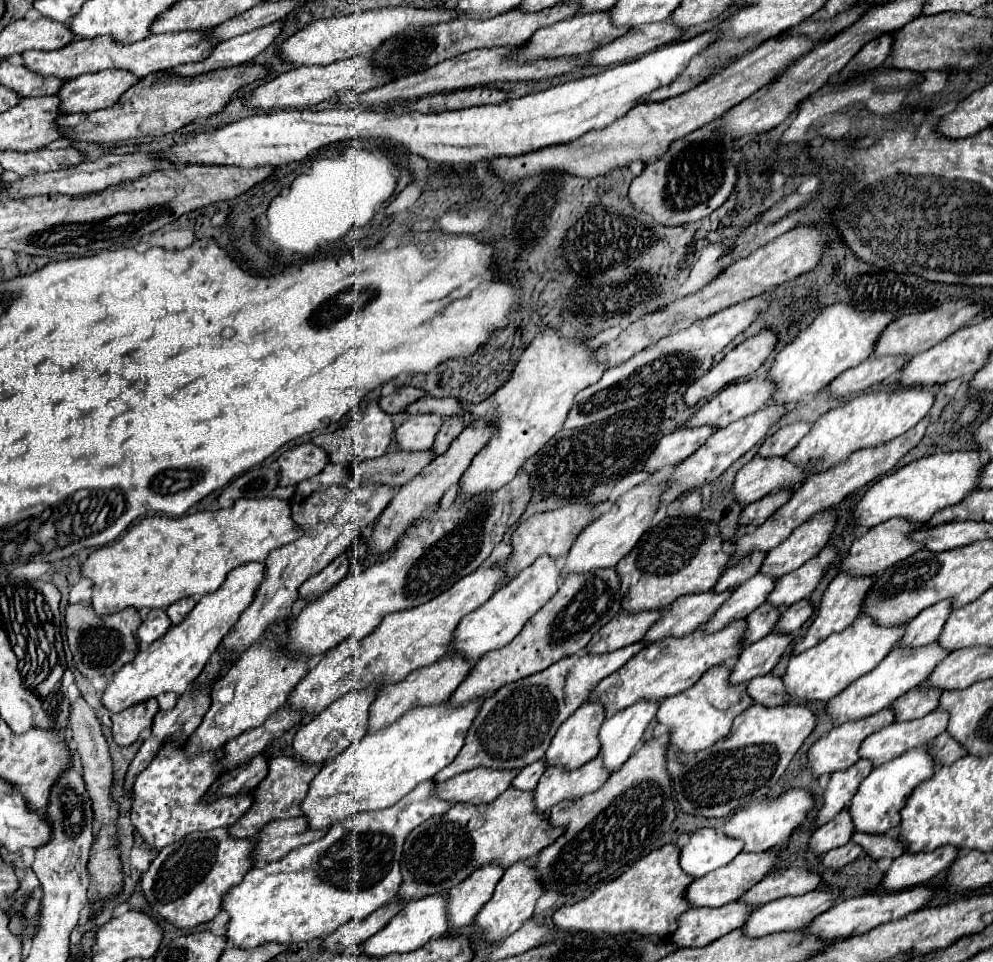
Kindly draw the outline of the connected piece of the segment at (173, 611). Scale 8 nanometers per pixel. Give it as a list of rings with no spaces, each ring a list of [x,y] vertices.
[[[181,599],[181,601],[177,601],[177,603],[173,603],[173,605],[169,605],[167,607],[167,615],[169,615],[169,619],[171,619],[171,623],[173,625],[179,625],[187,615],[189,615],[189,611],[195,607],[197,603],[195,603],[195,599]]]

